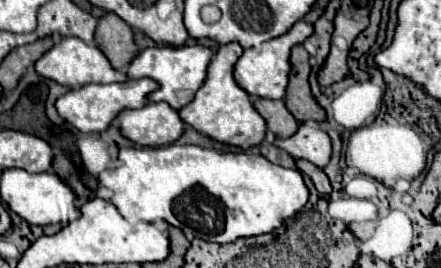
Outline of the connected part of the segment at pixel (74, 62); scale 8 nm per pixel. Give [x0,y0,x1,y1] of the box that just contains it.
[35,36,127,88]

